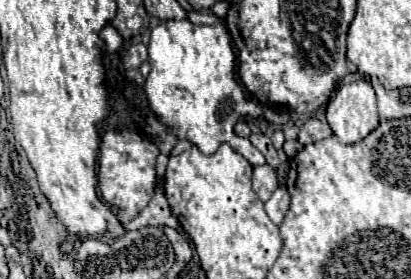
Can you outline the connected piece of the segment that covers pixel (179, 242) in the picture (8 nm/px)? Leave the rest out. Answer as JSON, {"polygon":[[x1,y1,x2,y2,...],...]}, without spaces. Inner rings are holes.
{"polygon":[[163,225,163,231,167,235,167,239,173,243,173,249,175,249,175,255,179,261,189,261,191,259,191,247,189,247,189,241,183,233,179,233,177,229,171,229,167,225]]}

